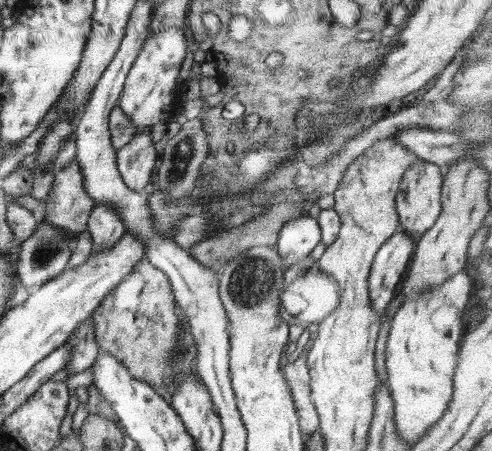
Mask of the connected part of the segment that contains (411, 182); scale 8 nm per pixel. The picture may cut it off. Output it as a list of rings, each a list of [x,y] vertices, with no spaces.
[[[423,159],[419,160],[421,160],[419,165],[415,163],[411,169],[405,171],[403,181],[401,181],[396,195],[399,230],[411,235],[415,240],[433,227],[433,223],[437,221],[437,217],[441,213],[441,191],[444,180],[444,170],[439,165],[429,163],[429,161],[424,161]]]

